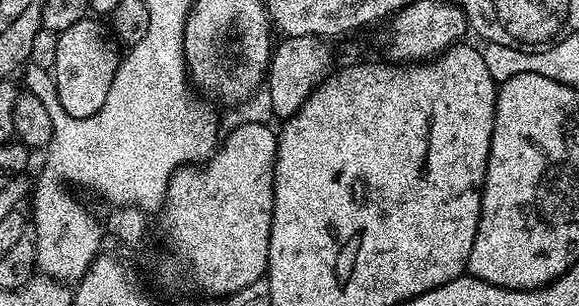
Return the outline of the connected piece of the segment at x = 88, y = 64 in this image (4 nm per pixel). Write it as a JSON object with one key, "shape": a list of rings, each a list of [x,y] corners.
{"shape":[[[86,18],[75,22],[75,26],[57,37],[51,75],[57,90],[57,101],[71,118],[89,118],[99,110],[99,106],[103,106],[107,90],[111,90],[111,82],[115,82],[115,74],[121,64],[118,41],[102,21],[101,24]]]}

